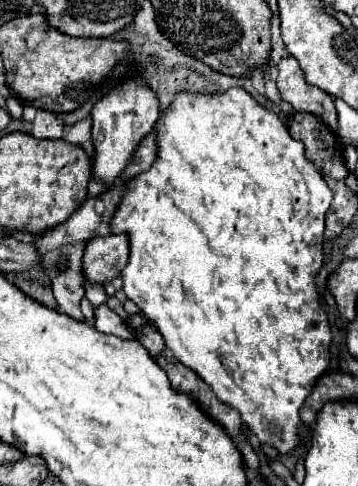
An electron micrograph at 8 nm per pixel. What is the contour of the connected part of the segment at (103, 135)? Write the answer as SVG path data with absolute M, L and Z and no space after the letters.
M141 77L127 79L121 87L113 89L107 97L103 97L99 103L95 103L93 111L93 179L101 183L103 187L111 187L115 179L121 175L121 171L129 165L131 157L135 155L135 147L149 135L161 117L159 101L151 89L145 87Z

